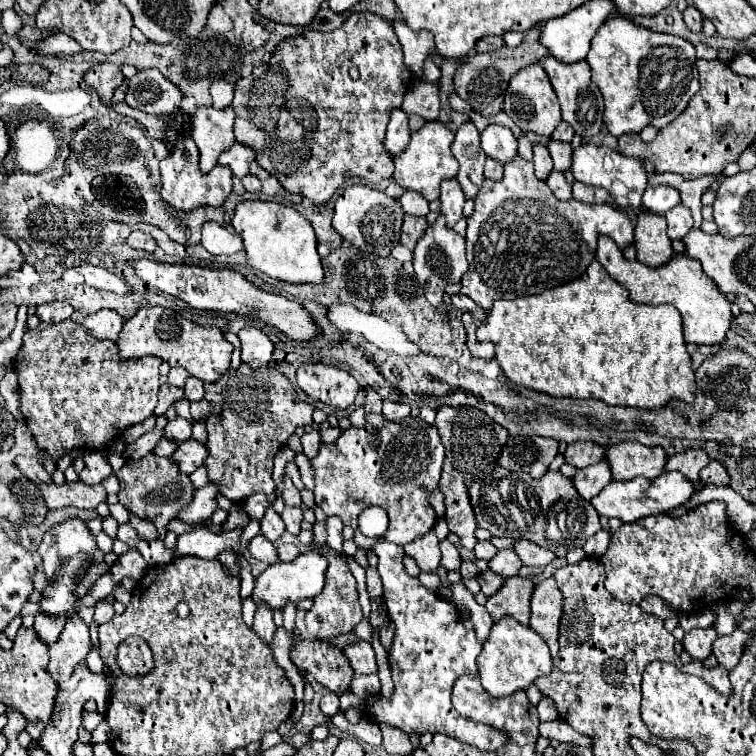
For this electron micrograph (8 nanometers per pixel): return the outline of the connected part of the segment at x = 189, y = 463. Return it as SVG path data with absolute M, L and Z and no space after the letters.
M189 438L187 442L183 442L183 444L171 454L171 460L177 464L179 472L191 474L191 472L195 472L195 470L203 464L205 454L207 454L207 448L205 448L201 442Z

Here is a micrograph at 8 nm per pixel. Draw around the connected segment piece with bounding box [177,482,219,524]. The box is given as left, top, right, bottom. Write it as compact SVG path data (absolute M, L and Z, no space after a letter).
M209 482L207 486L195 490L193 492L193 498L191 498L191 504L179 510L177 520L185 522L185 524L209 520L211 514L213 514L213 510L217 508L217 502L215 502L217 492L219 492L217 490L217 484L213 484L213 482Z

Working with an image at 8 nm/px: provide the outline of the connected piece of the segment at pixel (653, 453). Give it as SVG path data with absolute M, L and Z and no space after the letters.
M619 442L605 450L605 460L609 462L613 480L633 480L635 476L645 476L649 480L657 478L667 462L665 452L655 446L647 448L639 442Z

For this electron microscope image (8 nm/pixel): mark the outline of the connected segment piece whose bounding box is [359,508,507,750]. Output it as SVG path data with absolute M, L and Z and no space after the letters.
M369 508L359 516L359 528L365 536L381 538L373 546L379 556L379 576L383 580L383 602L387 606L387 616L395 624L393 644L389 648L389 666L393 676L393 696L383 698L381 694L373 694L365 700L365 712L371 720L383 724L391 724L395 728L409 732L443 732L457 740L469 742L477 748L495 750L497 746L505 746L507 738L503 732L477 724L463 718L451 704L451 690L459 676L475 676L478 674L477 656L481 654L483 642L477 640L474 630L465 630L457 608L441 598L437 592L427 590L419 578L413 578L403 568L403 546L383 540L383 530L387 530L387 516L381 508Z

